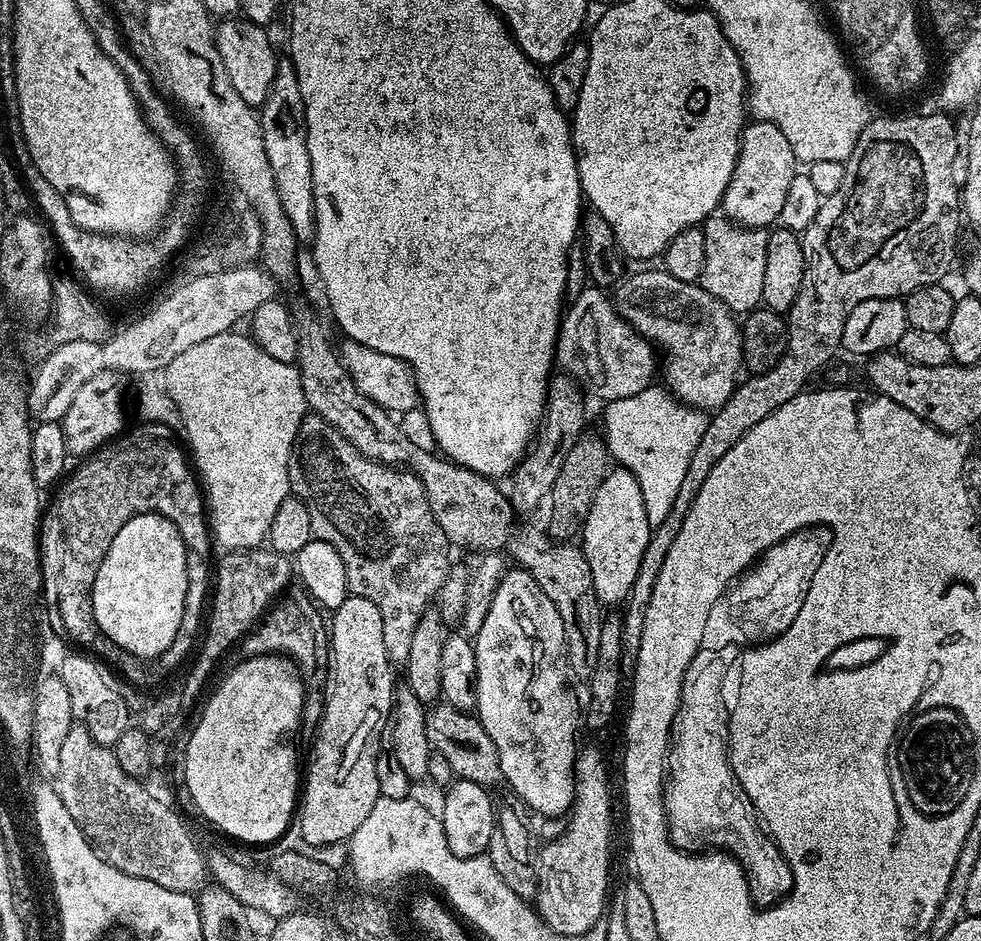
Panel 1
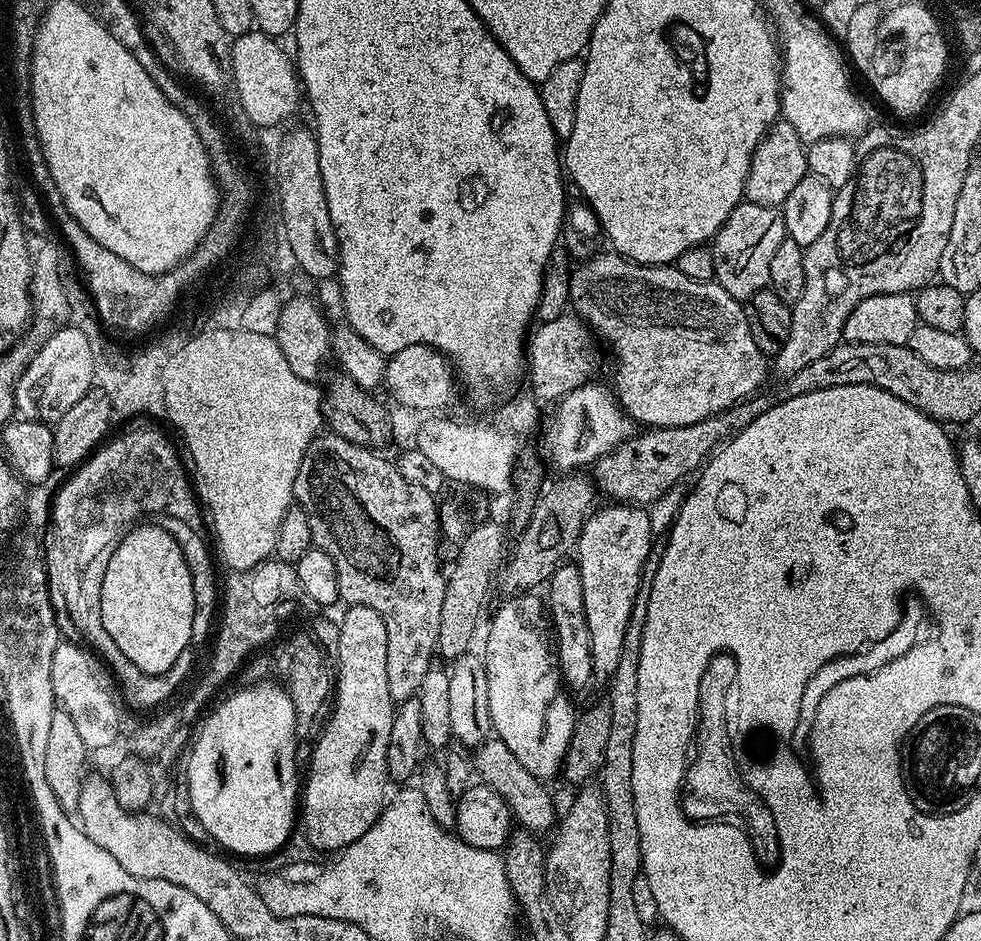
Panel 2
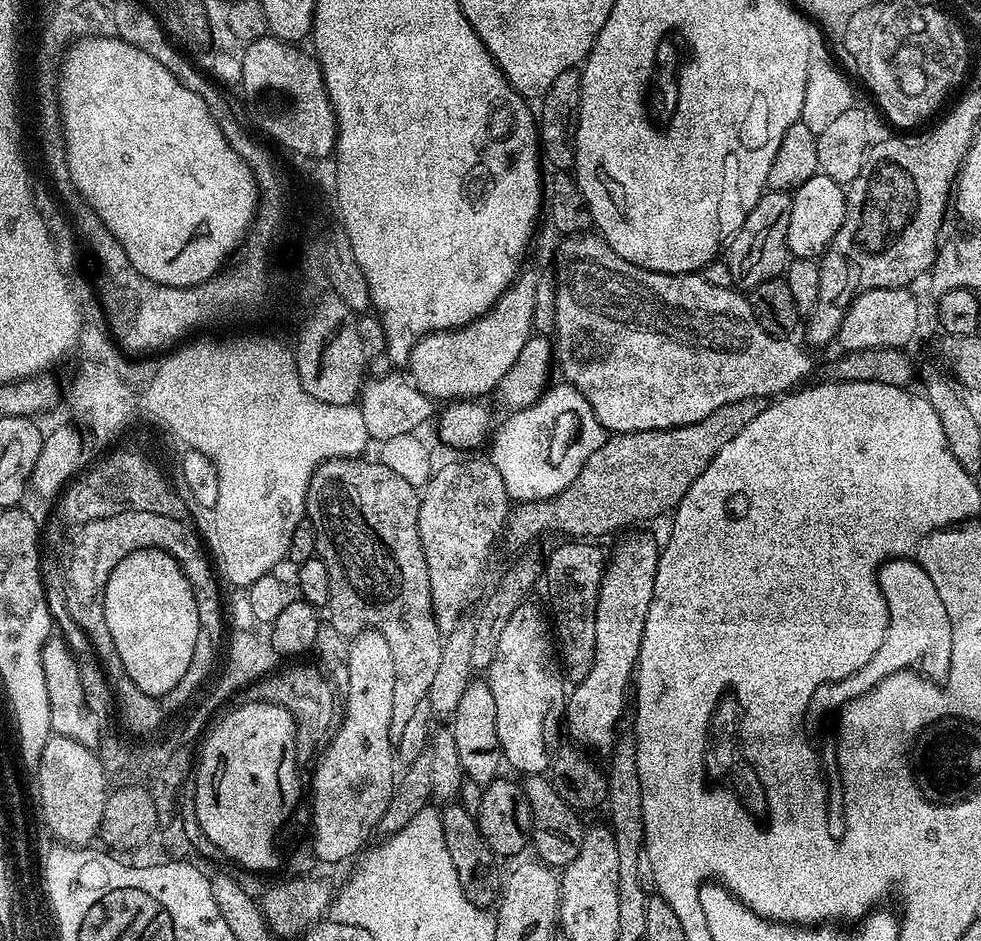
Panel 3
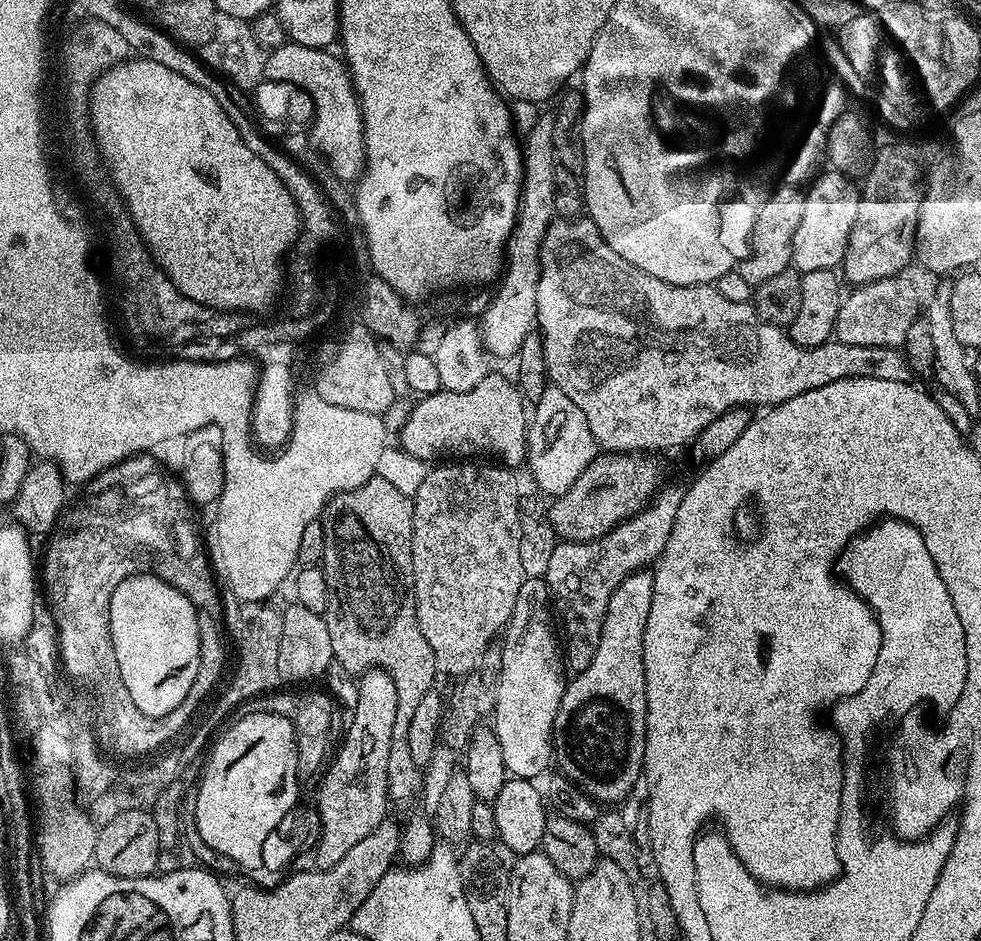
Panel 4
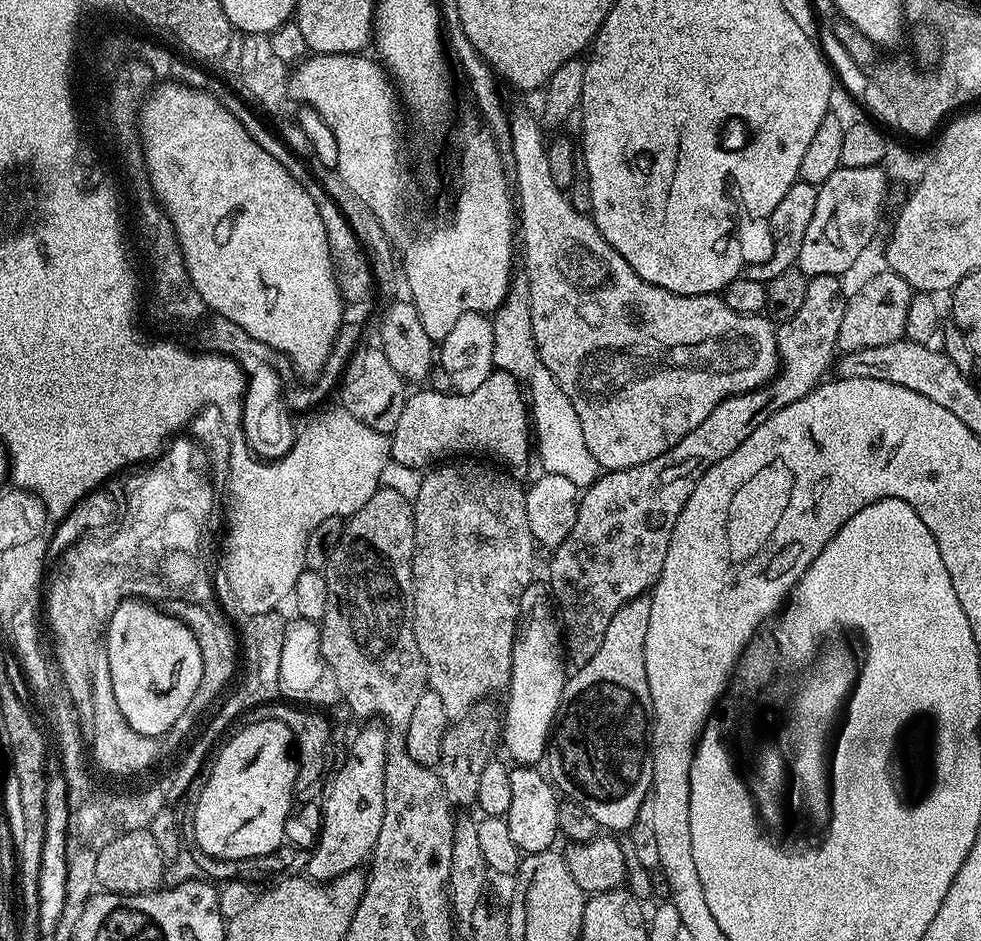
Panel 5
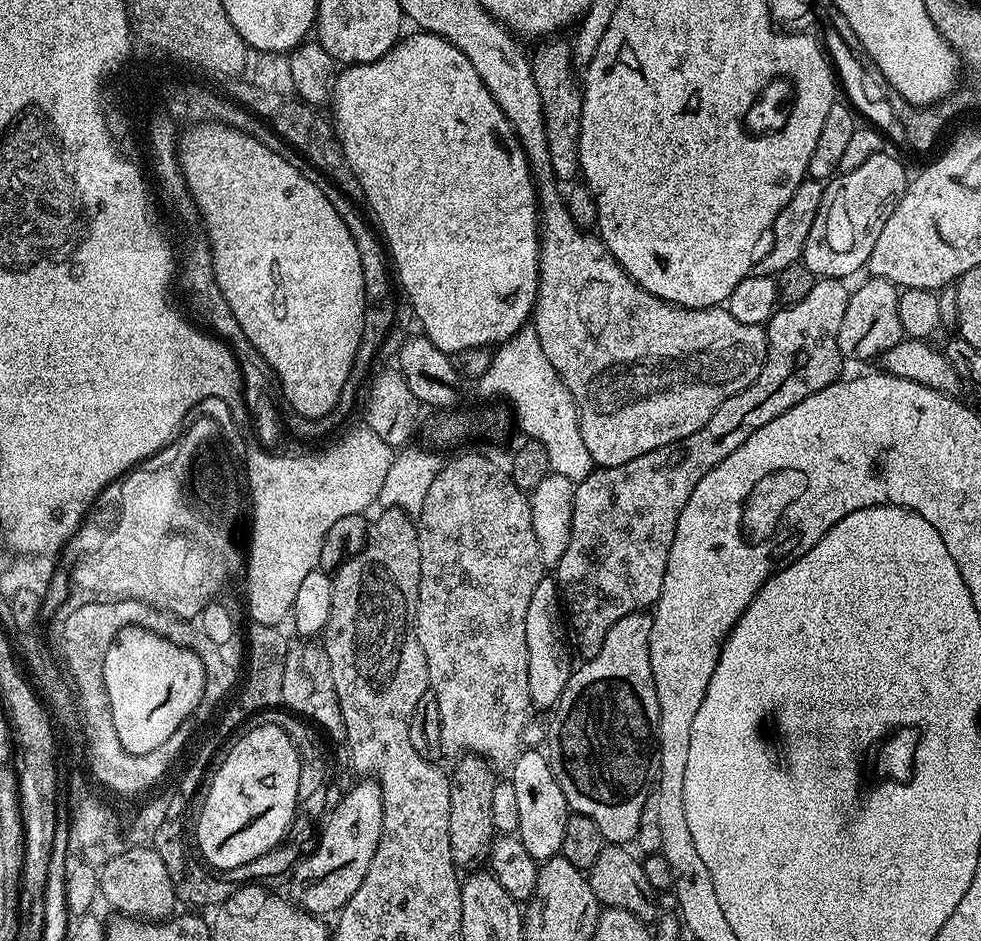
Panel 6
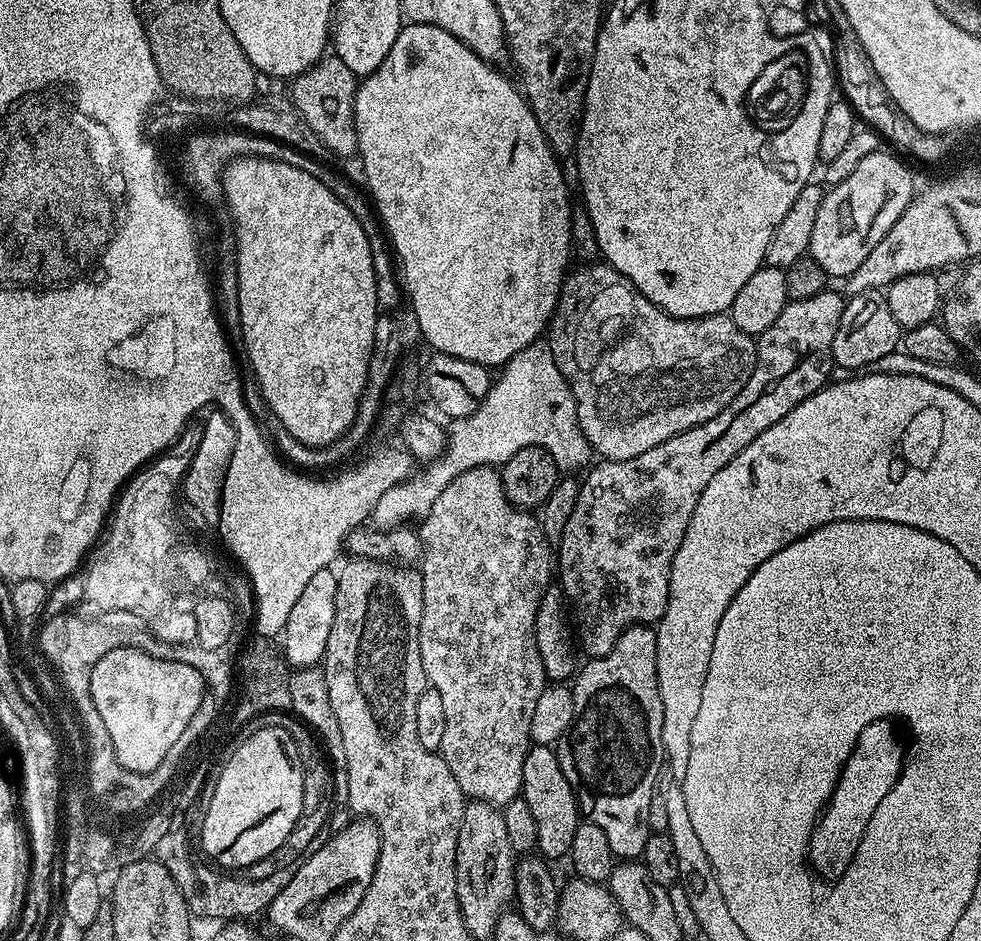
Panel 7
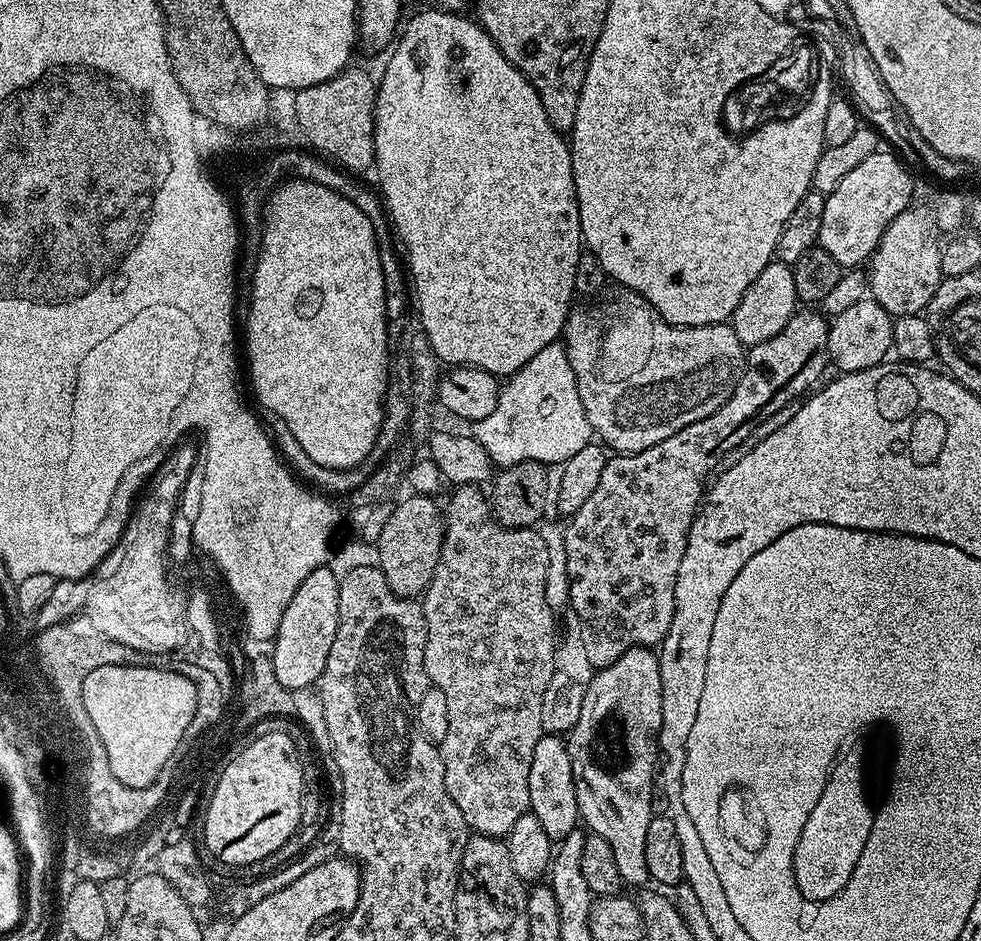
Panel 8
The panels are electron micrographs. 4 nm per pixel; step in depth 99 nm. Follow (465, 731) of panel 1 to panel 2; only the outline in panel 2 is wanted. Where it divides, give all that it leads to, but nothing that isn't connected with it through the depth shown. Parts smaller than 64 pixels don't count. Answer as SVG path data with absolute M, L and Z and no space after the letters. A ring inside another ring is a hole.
M489 738L475 749L474 755L471 757L470 763L475 775L478 777L479 783L484 784L488 788L493 788L498 794L502 794L502 798L507 802L508 809L511 810L515 823L519 825L519 827L521 824L528 832L550 831L549 833L551 833L553 831L554 825L558 820L558 812L556 816L556 804L552 801L551 794L548 793L547 788L543 785L545 783L539 777L530 774L530 772L518 762L518 758L514 758L514 754L510 754L510 746L506 746L499 738Z

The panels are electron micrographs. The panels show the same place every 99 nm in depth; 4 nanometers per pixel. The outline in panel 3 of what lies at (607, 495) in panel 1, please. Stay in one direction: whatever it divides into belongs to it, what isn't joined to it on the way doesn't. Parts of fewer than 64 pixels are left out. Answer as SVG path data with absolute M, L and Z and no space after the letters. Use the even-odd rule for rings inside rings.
M644 532L628 536L610 552L604 575L600 577L594 618L594 666L590 674L586 674L586 678L571 689L562 721L567 735L569 732L577 745L593 753L611 753L616 744L620 719L624 716L624 703L627 700L629 703L630 689L634 684L646 614L650 614L650 598L654 598L654 578L658 574L660 549L661 545L655 544Z

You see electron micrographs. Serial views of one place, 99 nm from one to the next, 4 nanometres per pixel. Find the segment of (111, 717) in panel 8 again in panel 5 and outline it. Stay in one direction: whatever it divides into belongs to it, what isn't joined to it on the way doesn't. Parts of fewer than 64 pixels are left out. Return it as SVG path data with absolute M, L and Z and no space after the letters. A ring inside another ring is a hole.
M129 598L112 611L107 623L108 680L113 683L118 710L122 710L128 725L143 736L163 736L178 722L201 681L203 668L202 650L189 625L156 608L155 603Z

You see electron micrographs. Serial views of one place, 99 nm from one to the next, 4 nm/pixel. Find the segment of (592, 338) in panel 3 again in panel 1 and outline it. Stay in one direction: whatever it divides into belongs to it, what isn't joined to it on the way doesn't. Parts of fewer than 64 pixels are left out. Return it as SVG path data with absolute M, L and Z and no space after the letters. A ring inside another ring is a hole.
M657 270L657 272L636 272L625 275L615 285L614 305L621 319L627 322L634 331L651 341L657 349L665 348L668 353L662 356L663 383L681 401L701 410L721 408L735 390L738 377L742 372L744 359L744 337L737 317L714 294L700 287L699 283L691 284L674 278L674 274Z

